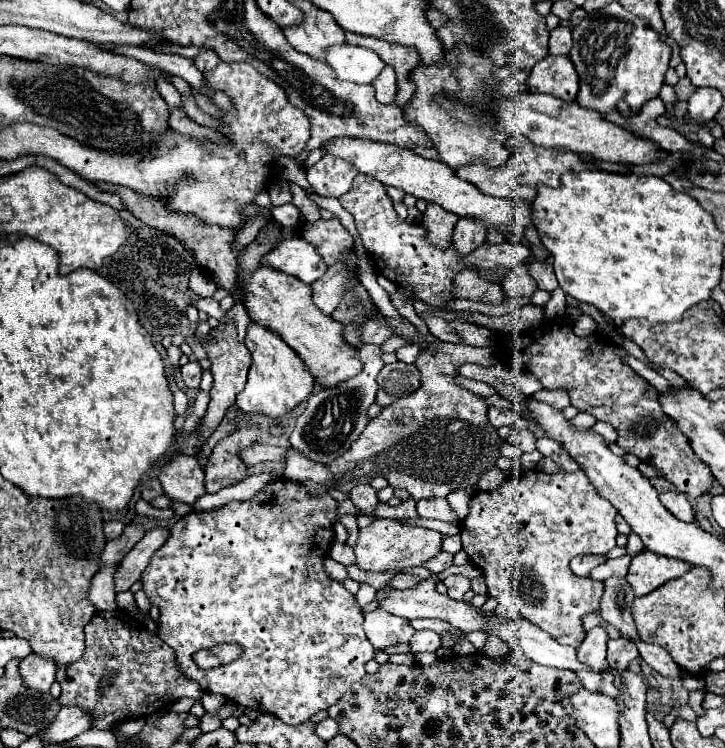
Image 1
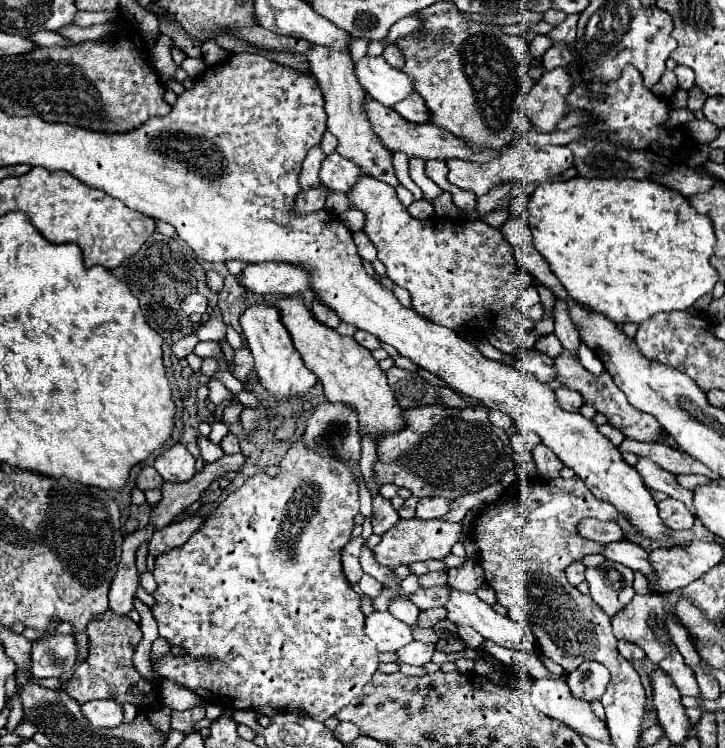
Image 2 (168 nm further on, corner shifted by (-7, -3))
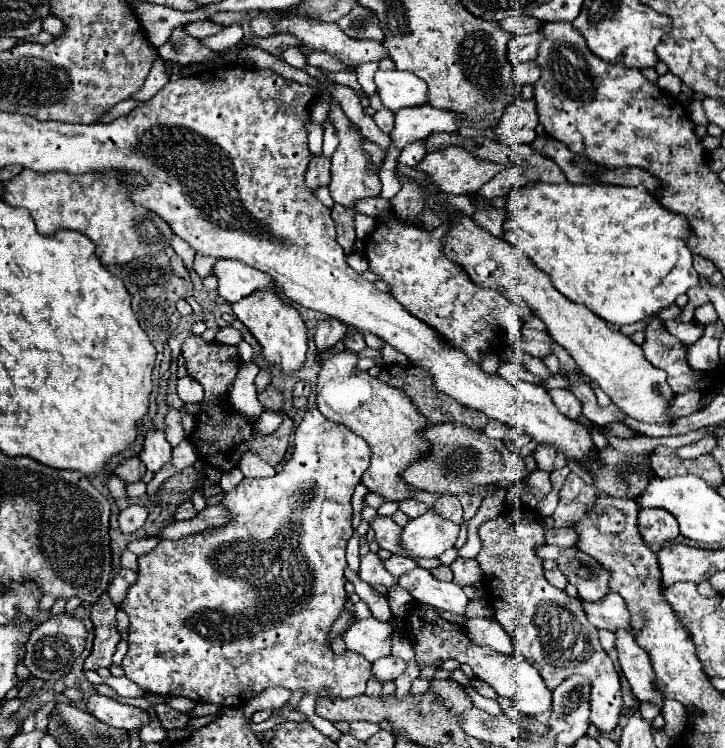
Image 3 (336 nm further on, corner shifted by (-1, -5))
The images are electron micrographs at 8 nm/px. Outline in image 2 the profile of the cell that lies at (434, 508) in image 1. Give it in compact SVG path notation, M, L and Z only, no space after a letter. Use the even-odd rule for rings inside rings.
M420 498L418 506L416 506L416 516L422 518L422 520L434 520L434 518L440 518L448 512L448 500L446 498Z

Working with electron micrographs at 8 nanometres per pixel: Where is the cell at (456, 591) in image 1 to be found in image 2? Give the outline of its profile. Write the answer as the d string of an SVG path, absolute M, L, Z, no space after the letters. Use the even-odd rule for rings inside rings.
M468 560L460 568L448 570L448 584L454 590L474 594L484 584L484 572L476 560Z

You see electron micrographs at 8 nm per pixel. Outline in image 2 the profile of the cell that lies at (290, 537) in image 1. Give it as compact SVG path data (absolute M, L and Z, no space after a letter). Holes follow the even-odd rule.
M300 440L286 452L286 456L280 462L280 468L282 474L276 478L270 478L260 472L248 478L236 492L232 492L224 502L220 502L220 506L204 520L204 524L186 540L184 546L174 548L156 558L154 578L158 588L152 594L156 598L156 606L152 608L152 612L158 622L160 636L166 638L170 646L182 646L186 650L186 656L162 656L154 662L154 670L160 676L190 688L208 704L218 704L230 710L258 710L270 704L276 710L324 722L326 718L342 710L346 704L350 704L350 700L362 692L362 688L370 682L372 674L378 668L378 650L374 648L374 642L364 634L366 616L360 610L360 596L352 590L350 582L346 580L340 562L340 552L350 540L354 516L358 514L360 506L358 484L354 480L354 474L346 464L342 464L342 460L322 458L320 454L308 450Z

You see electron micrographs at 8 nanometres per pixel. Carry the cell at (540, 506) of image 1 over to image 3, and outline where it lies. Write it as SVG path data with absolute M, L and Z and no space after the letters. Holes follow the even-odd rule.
M570 472L560 490L558 508L550 518L542 518L528 508L518 508L484 522L478 530L482 550L476 560L484 572L484 588L490 588L494 618L510 634L516 652L540 670L540 676L550 690L556 690L564 678L574 674L586 676L590 680L590 722L600 732L612 732L622 710L618 672L614 670L610 656L602 650L598 630L588 622L580 600L550 586L544 578L542 560L534 554L534 548L544 544L546 528L578 522L588 508L592 508L594 500L594 488L580 474Z

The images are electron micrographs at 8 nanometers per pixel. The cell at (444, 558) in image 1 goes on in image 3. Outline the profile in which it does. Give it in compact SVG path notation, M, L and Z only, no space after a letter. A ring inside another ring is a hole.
M390 556L388 560L384 560L384 568L394 576L400 578L404 572L416 568L418 564L412 558L402 558L402 556Z

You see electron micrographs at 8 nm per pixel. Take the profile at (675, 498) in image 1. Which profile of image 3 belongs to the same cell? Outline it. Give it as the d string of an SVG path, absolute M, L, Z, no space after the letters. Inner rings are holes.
M640 510L638 512L638 532L646 544L668 544L678 532L678 522L666 510Z

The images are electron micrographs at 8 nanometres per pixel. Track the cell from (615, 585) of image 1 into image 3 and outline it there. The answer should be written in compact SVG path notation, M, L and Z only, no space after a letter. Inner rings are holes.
M566 548L556 560L556 566L568 578L570 584L578 588L578 596L582 600L600 600L608 594L610 574L604 570L594 558L576 548Z

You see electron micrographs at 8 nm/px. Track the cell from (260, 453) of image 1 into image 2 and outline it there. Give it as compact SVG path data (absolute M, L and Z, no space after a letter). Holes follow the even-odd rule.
M232 454L232 456L222 456L218 462L206 464L206 468L202 472L198 472L192 480L182 482L182 484L172 484L166 482L162 486L162 502L152 510L148 524L154 530L160 530L164 526L168 526L176 516L180 516L186 508L190 508L196 500L200 500L202 492L220 476L224 476L226 472L240 472L240 468L248 462L250 458L240 454Z

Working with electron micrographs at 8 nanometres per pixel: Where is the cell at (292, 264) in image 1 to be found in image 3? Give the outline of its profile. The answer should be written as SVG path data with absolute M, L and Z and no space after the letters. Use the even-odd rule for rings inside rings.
M216 260L212 274L218 278L218 294L230 304L238 302L258 288L274 288L274 282L268 274L244 266L238 260Z

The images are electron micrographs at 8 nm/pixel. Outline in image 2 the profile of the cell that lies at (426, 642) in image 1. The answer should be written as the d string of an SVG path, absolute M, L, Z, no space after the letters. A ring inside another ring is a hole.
M414 640L414 642L406 644L404 648L400 648L396 654L398 654L398 662L406 662L406 664L414 664L414 666L424 666L426 662L432 660L434 652L436 652L434 644Z

